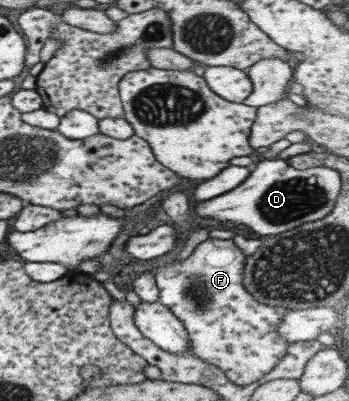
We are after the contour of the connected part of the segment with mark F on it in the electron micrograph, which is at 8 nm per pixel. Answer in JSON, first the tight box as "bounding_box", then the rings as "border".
{"bounding_box":[153,238,290,385],"border":[[[208,238],[204,240],[202,244],[198,245],[188,258],[178,263],[168,262],[168,264],[159,266],[156,274],[153,275],[159,290],[158,300],[164,304],[164,306],[167,306],[174,313],[174,316],[178,318],[178,320],[182,321],[185,330],[188,332],[188,337],[191,341],[191,350],[188,352],[188,355],[200,358],[208,364],[218,366],[218,368],[226,373],[226,377],[228,377],[230,381],[238,385],[249,385],[253,382],[260,382],[264,375],[268,374],[272,371],[274,366],[279,364],[279,361],[282,359],[282,356],[285,356],[285,352],[290,344],[286,343],[277,333],[277,328],[279,328],[282,319],[284,319],[284,315],[288,313],[288,308],[282,308],[280,306],[270,307],[266,304],[260,304],[260,302],[258,302],[258,300],[256,300],[256,298],[254,298],[248,290],[246,290],[246,287],[243,285],[243,272],[245,264],[246,256],[244,252],[242,252],[242,250],[234,244],[234,240]]]}

